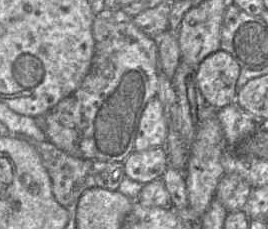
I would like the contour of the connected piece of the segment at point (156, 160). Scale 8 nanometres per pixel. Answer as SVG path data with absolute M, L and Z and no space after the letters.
M164 146L145 151L133 151L124 160L125 175L143 185L161 178L169 166L168 154Z

